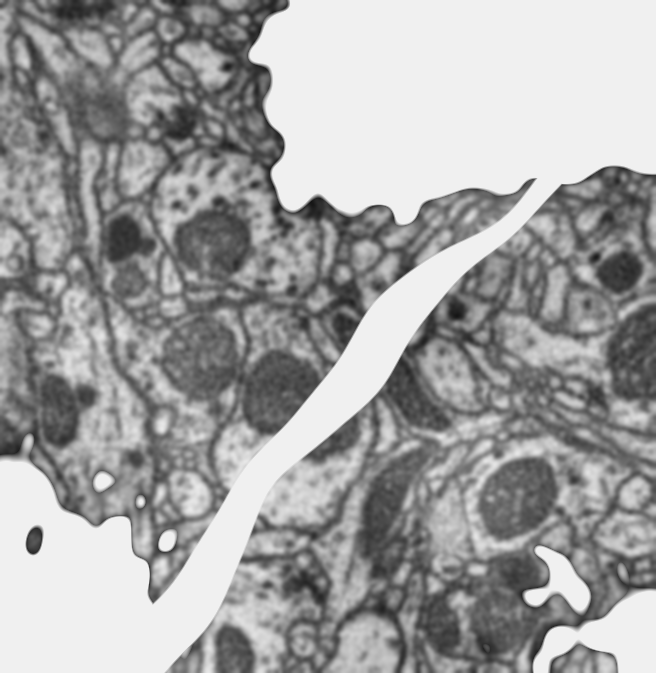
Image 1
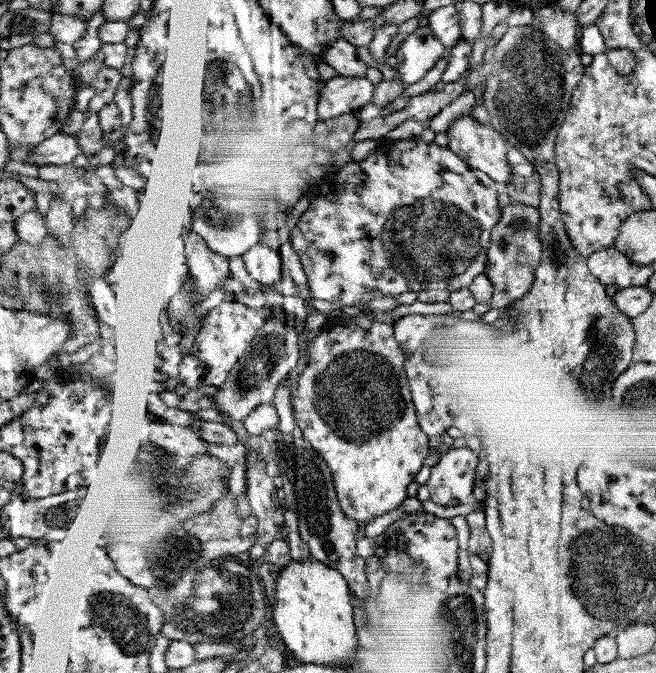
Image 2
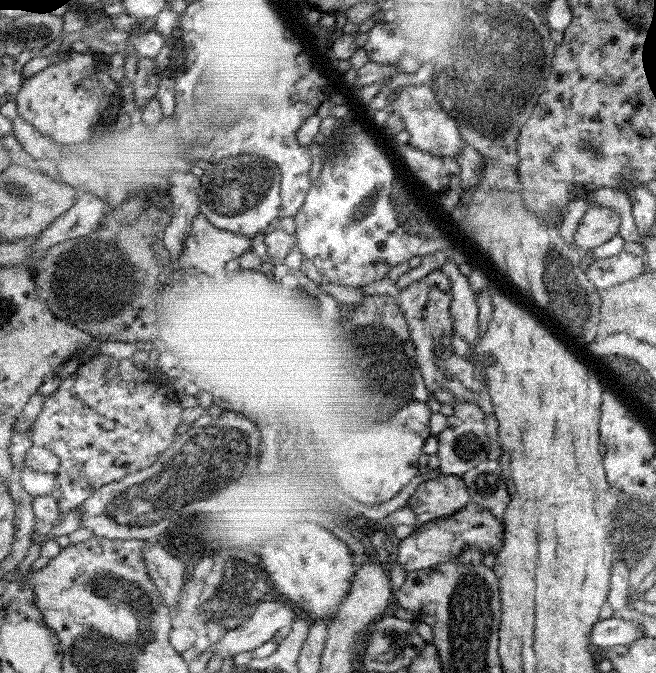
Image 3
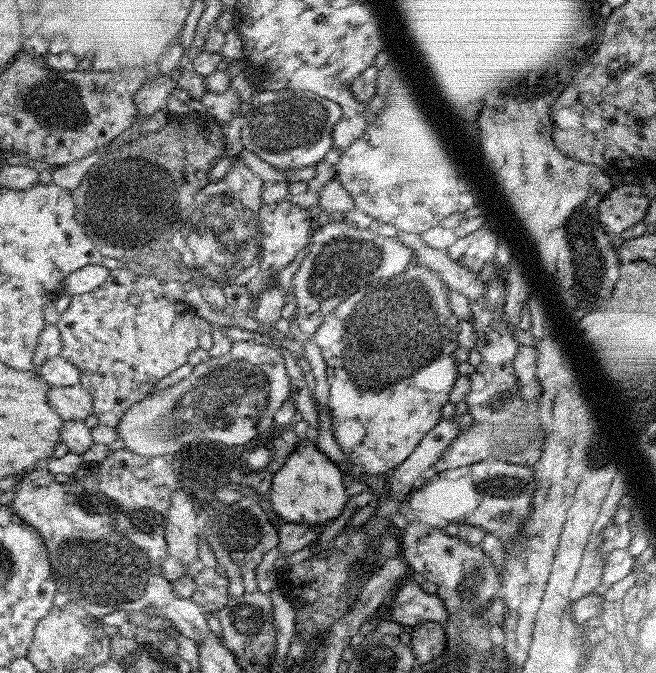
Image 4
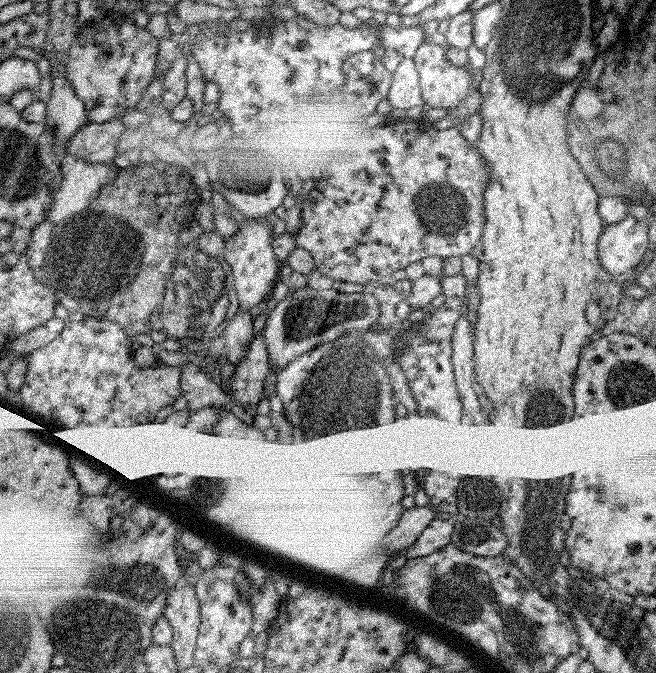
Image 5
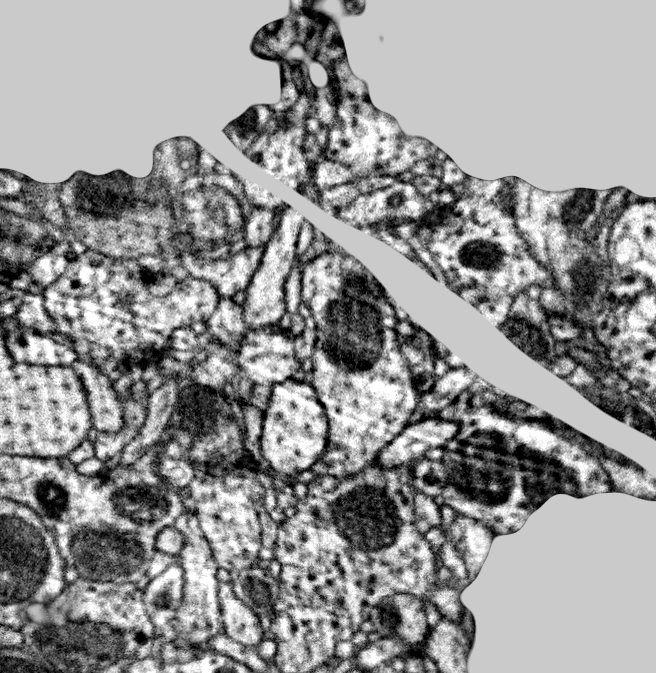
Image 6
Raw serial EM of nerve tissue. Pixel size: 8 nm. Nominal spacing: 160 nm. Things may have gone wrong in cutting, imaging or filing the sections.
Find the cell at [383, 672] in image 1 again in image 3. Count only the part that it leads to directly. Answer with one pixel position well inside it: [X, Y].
[310, 566]

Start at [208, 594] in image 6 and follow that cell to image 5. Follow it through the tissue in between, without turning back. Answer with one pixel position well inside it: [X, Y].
[184, 610]

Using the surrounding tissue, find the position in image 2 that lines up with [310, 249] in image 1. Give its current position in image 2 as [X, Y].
[320, 249]

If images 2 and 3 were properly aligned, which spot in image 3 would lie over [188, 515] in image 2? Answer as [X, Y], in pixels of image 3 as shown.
[199, 498]

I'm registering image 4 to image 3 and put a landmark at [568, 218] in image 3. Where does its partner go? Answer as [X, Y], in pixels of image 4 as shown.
[602, 195]

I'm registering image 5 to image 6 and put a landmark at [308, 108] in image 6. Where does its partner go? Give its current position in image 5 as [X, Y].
[287, 203]

